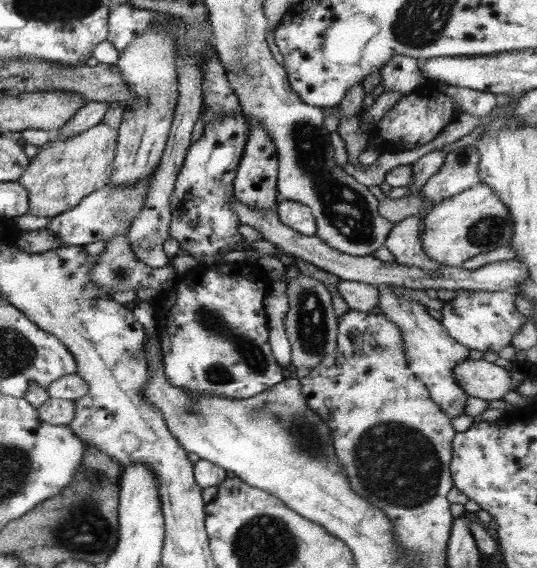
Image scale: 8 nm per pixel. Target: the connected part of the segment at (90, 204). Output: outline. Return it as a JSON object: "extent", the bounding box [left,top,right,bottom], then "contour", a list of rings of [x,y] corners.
{"extent":[44,171,155,247],"contour":[[[155,171],[146,179],[137,179],[137,183],[133,183],[129,187],[103,186],[86,195],[75,207],[69,208],[69,211],[51,218],[44,230],[54,233],[55,238],[61,242],[61,246],[83,247],[87,243],[106,241],[115,235],[120,235],[121,232],[129,230],[131,222],[143,208],[145,194],[153,182],[153,174]]]}

